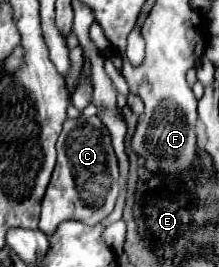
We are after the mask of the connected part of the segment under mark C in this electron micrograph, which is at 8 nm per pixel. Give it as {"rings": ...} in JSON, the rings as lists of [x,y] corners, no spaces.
{"rings":[[[80,116],[76,120],[66,120],[64,130],[56,144],[58,162],[48,184],[48,192],[42,200],[42,216],[40,230],[52,234],[56,226],[64,220],[82,220],[86,224],[98,224],[106,220],[112,212],[118,198],[118,158],[110,142],[108,128],[100,122],[98,116],[86,118]]]}

